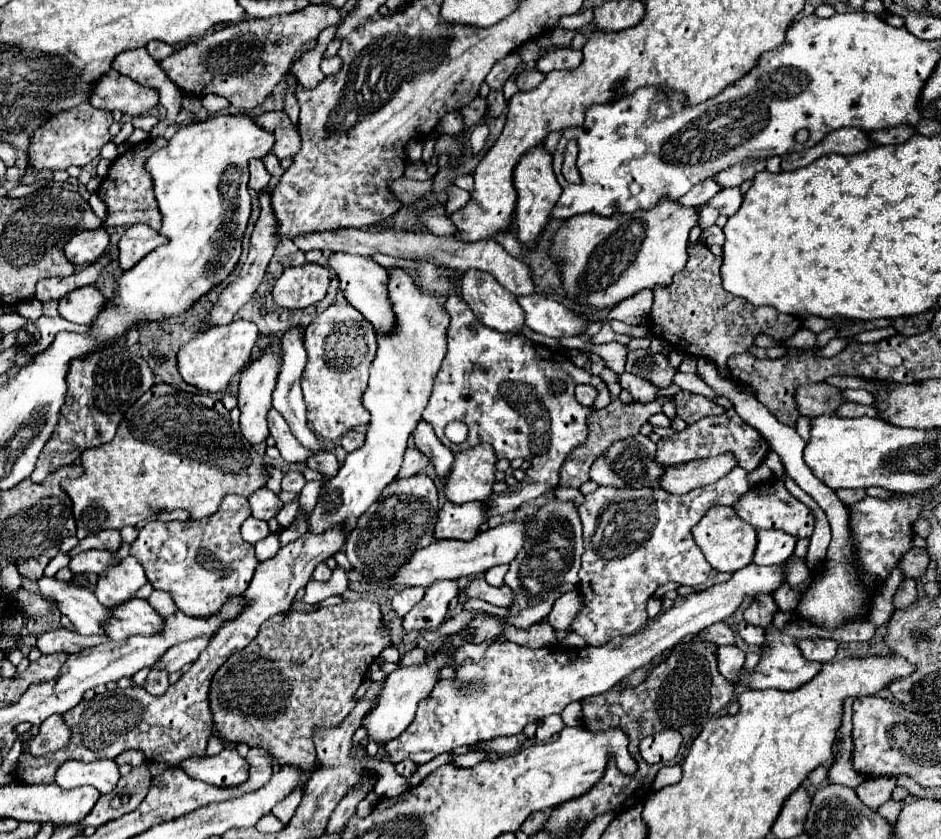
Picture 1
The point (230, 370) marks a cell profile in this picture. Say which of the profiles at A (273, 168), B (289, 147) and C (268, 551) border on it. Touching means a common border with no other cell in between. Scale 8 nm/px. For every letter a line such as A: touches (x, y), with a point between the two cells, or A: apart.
A: apart
B: apart
C: apart

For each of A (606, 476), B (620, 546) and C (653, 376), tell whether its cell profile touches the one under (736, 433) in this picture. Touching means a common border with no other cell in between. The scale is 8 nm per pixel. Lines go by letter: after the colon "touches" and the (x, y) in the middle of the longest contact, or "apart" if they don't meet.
A: touches (655, 459)
B: touches (742, 468)
C: apart

